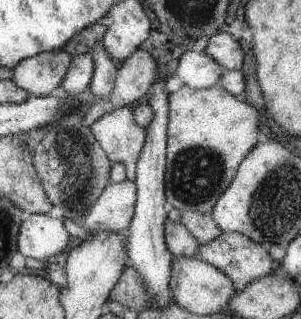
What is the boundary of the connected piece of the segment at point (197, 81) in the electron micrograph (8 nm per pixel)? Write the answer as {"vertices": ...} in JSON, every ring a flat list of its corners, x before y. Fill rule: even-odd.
{"vertices":[[190,50,179,58,175,74,184,85,198,90,219,86,224,72,225,69,212,56,204,51]]}

